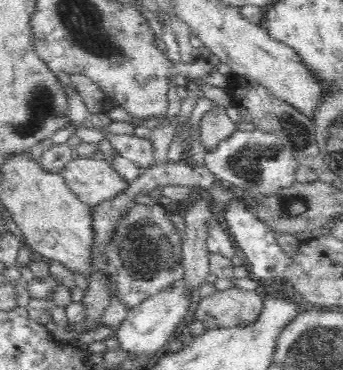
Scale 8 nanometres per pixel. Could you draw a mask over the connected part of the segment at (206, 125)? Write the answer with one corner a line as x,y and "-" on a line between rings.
214,104
200,122
200,142
204,148
215,148
233,134
234,124
223,106

